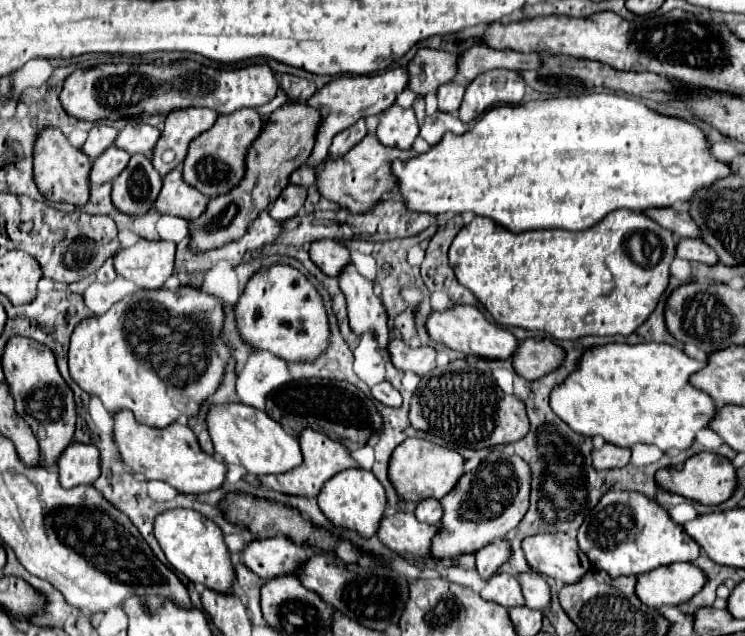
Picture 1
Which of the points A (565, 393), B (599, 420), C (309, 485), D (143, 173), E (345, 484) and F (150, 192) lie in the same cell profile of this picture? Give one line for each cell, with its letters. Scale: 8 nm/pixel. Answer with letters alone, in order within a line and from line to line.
A B
C
D F
E

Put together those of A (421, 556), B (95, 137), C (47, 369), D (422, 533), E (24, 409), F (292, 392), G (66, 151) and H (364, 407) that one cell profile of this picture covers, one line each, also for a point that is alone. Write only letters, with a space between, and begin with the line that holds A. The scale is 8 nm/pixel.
A D
B
C E
F H
G

